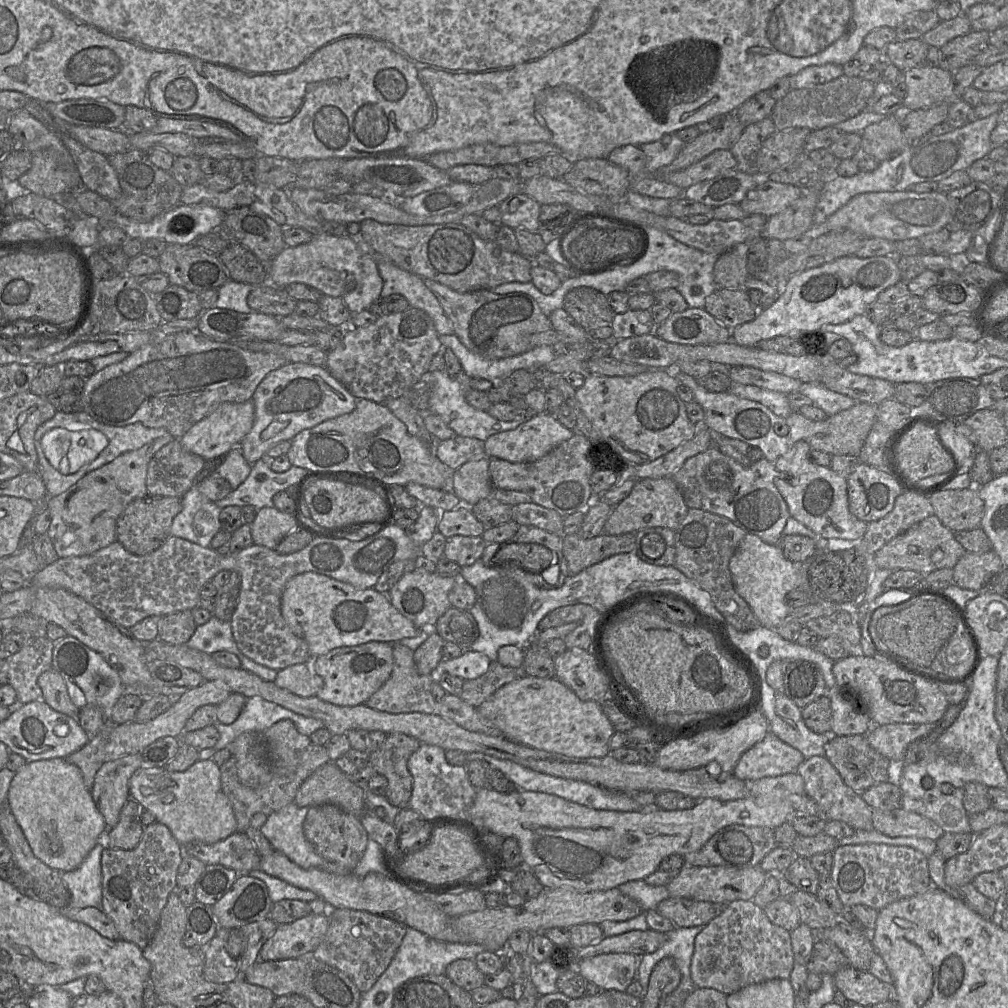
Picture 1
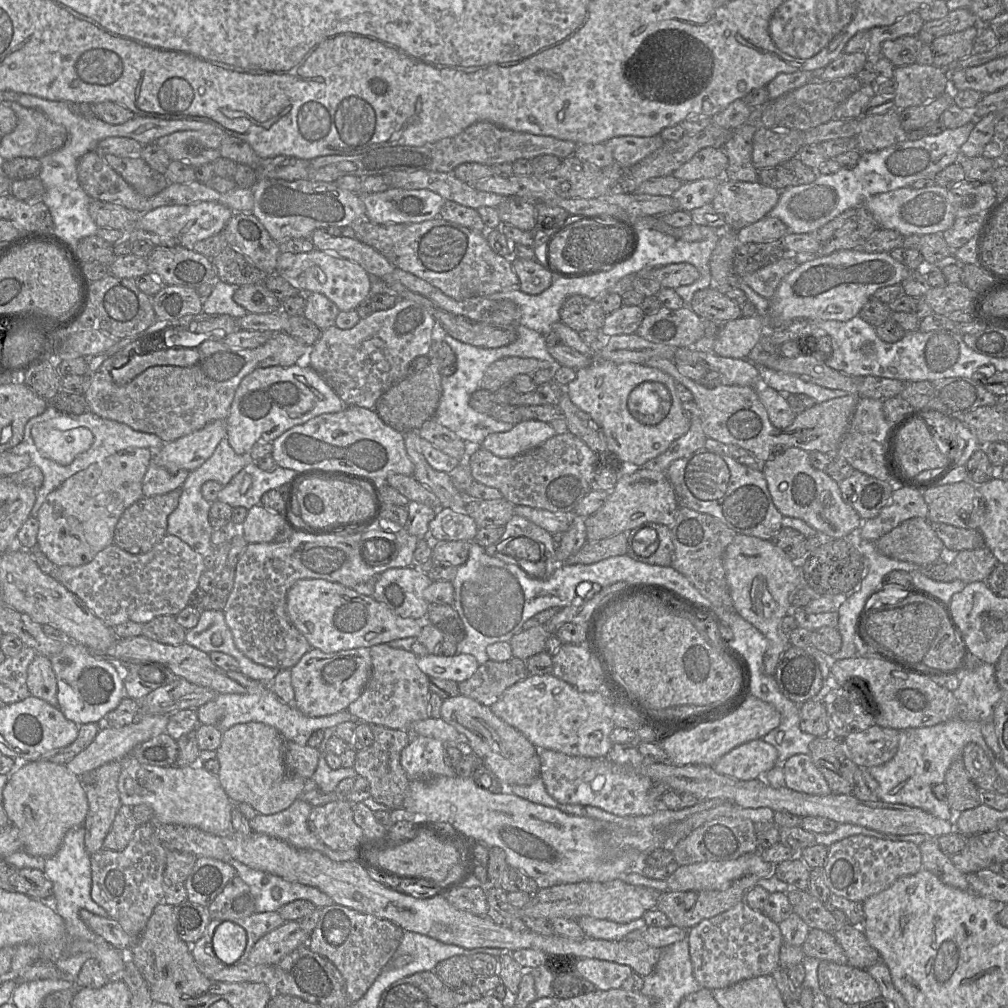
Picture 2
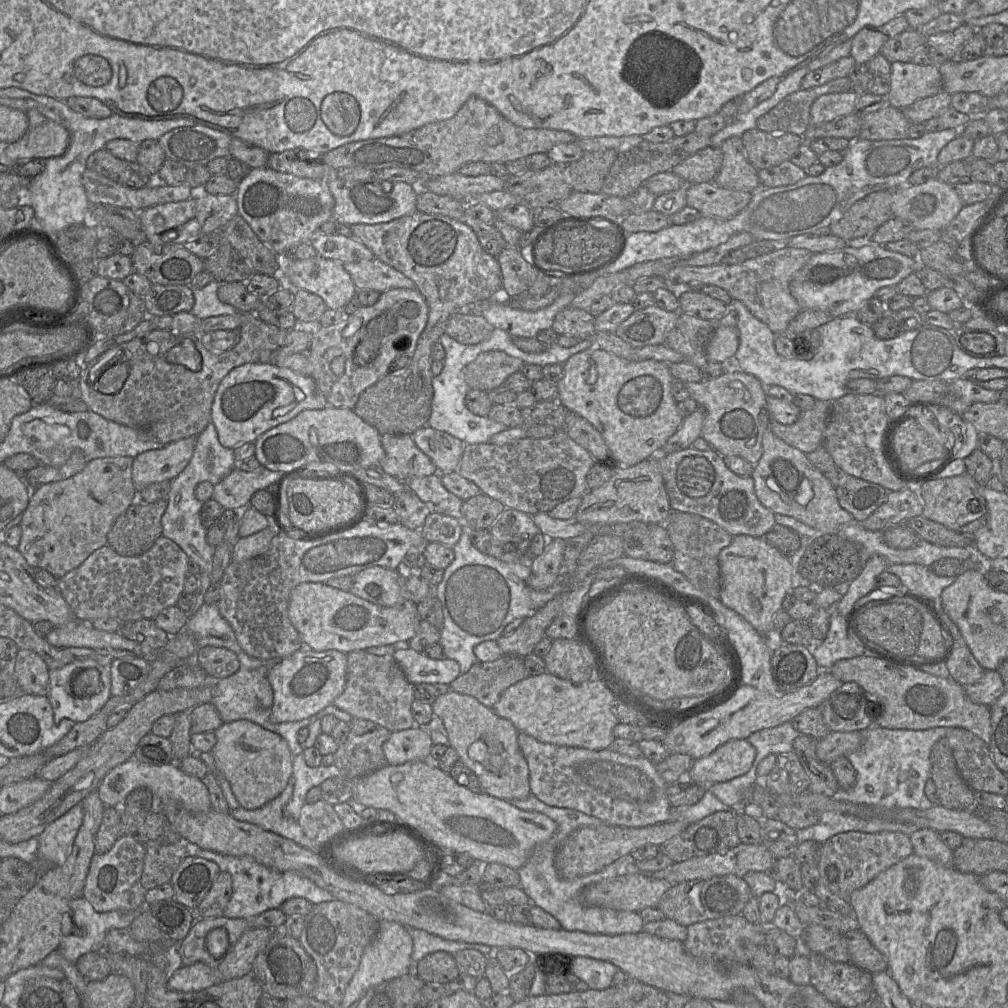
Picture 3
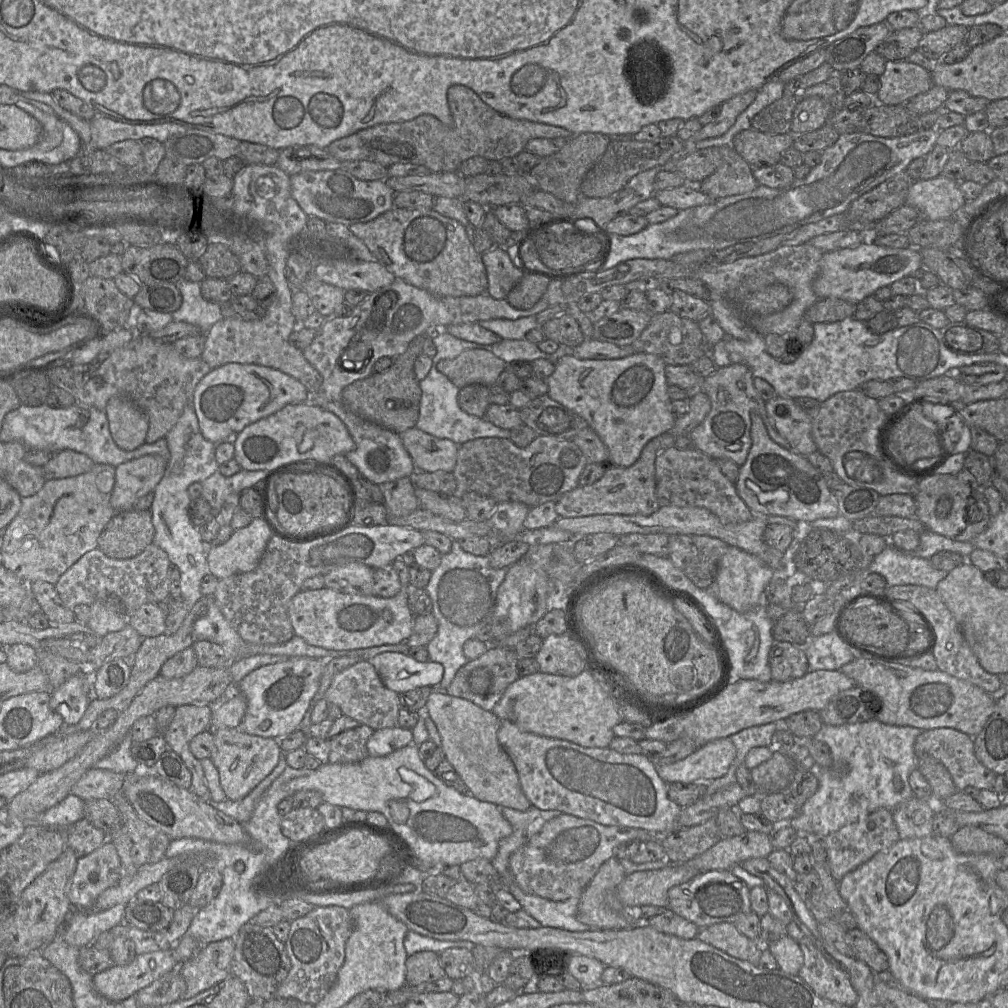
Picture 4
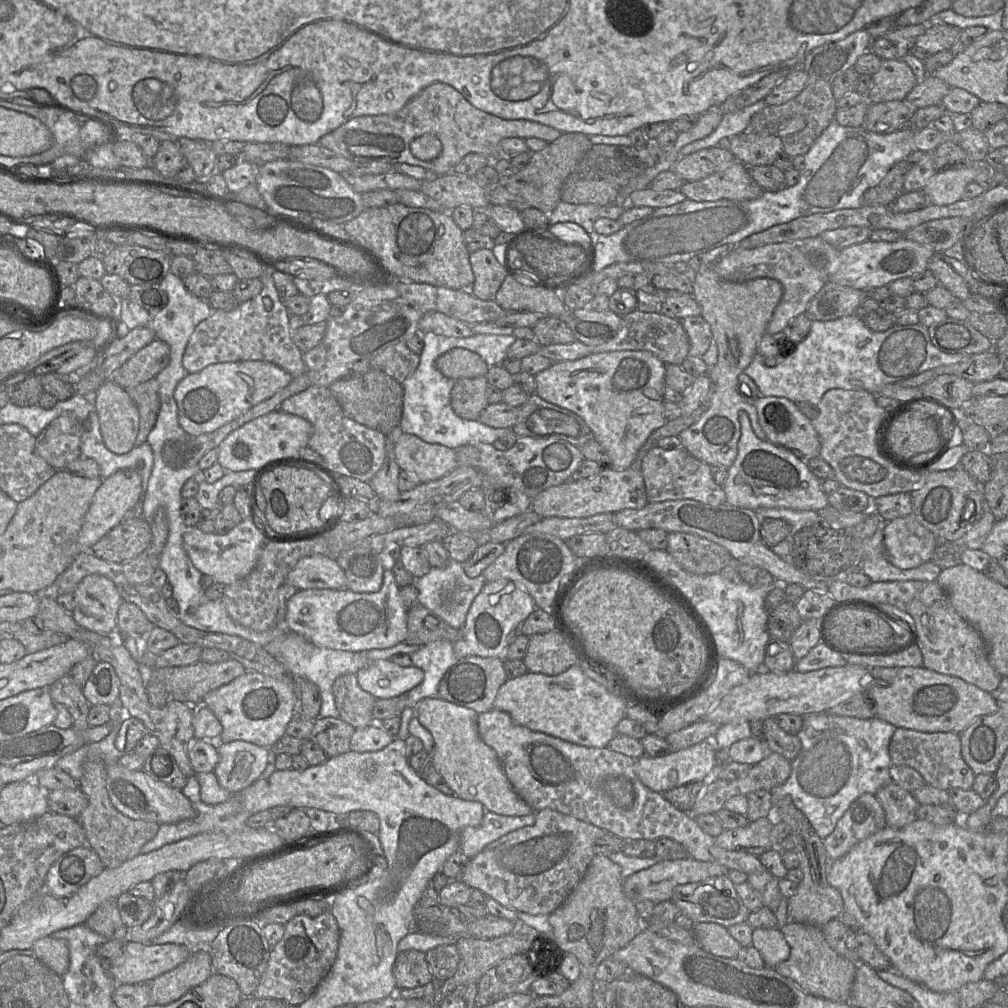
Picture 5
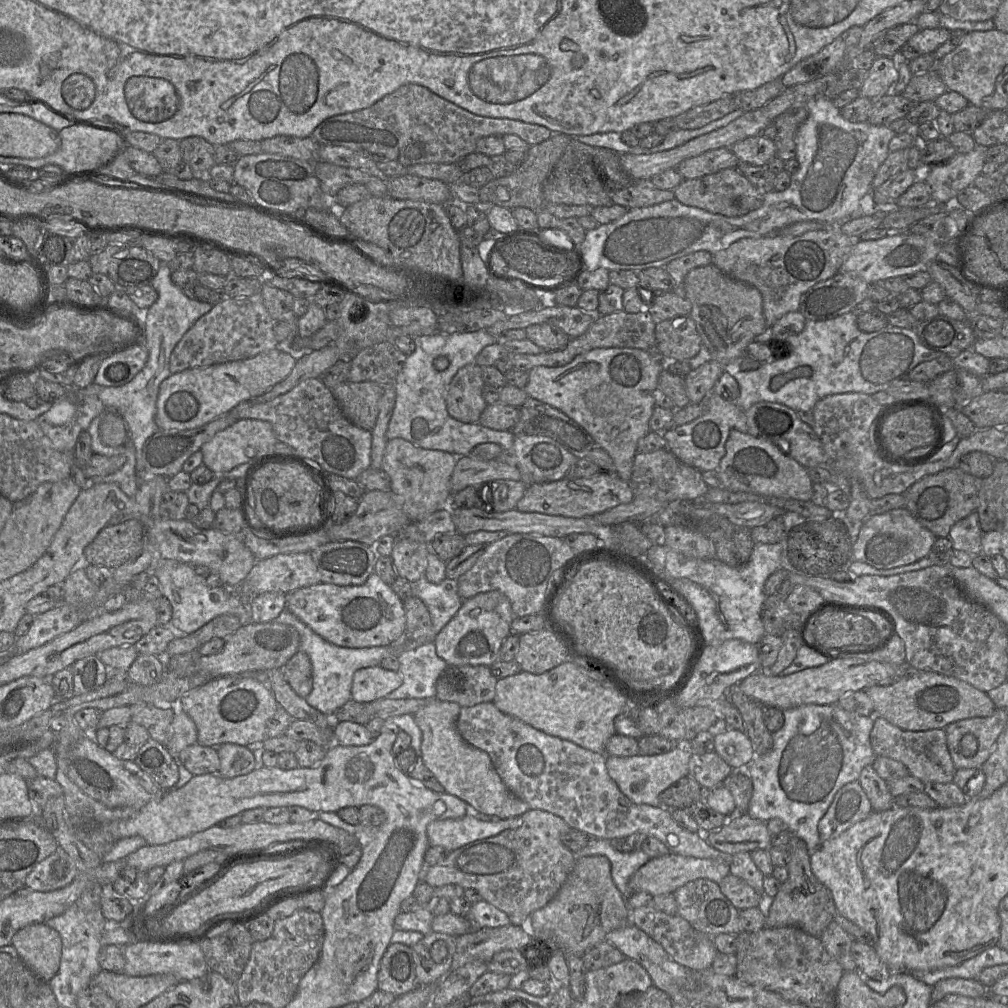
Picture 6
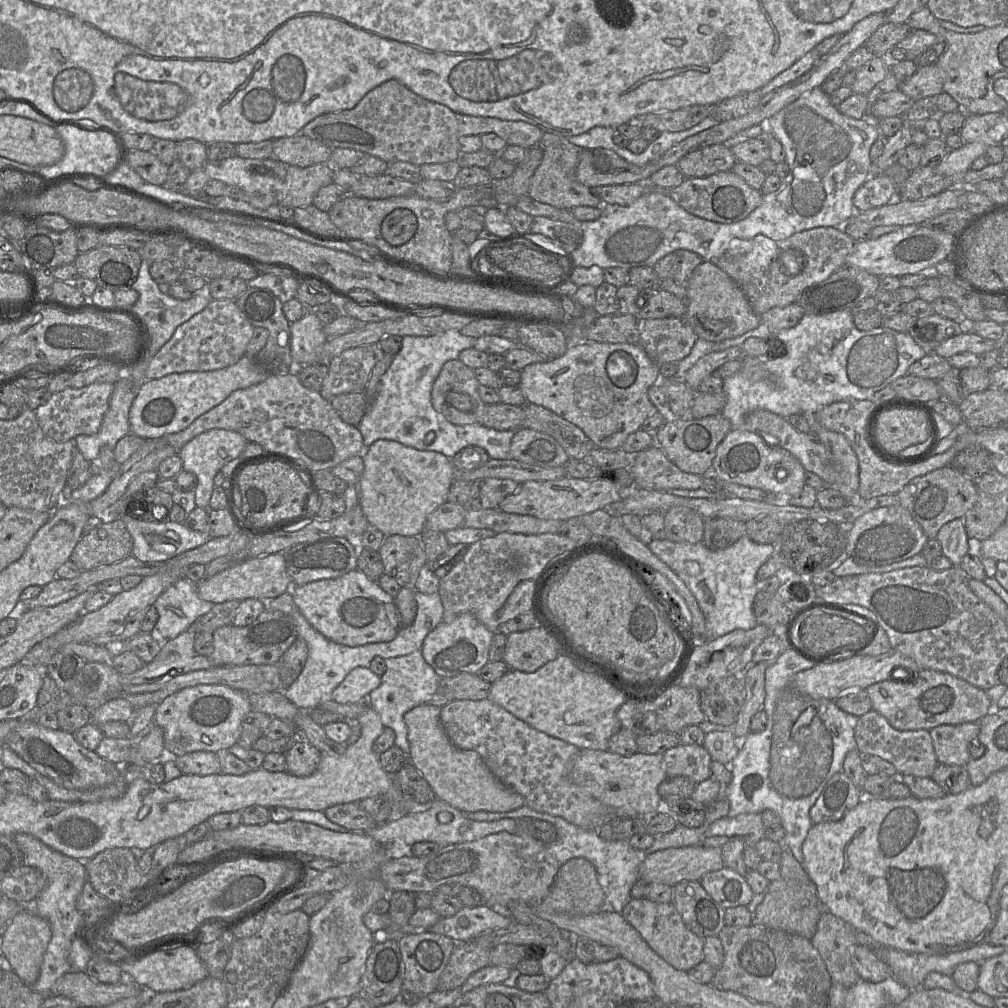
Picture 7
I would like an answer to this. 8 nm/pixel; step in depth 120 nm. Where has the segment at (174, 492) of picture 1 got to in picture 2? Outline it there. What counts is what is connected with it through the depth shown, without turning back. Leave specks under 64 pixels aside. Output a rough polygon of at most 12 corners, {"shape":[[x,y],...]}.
{"shape":[[152,458],[142,481],[143,496],[181,488],[189,472],[169,471]]}

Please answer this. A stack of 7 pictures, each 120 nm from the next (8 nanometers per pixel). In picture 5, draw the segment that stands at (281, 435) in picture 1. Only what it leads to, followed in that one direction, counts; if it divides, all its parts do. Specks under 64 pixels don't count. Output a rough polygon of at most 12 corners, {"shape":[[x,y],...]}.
{"shape":[[269,361],[210,364],[176,386],[179,424],[213,432],[287,386]]}

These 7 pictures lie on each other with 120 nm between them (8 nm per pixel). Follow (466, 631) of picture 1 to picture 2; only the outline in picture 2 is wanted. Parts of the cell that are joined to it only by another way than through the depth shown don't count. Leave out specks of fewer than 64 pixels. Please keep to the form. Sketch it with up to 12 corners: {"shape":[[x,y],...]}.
{"shape":[[430,603],[427,621],[444,641],[465,637],[463,622],[452,605]]}

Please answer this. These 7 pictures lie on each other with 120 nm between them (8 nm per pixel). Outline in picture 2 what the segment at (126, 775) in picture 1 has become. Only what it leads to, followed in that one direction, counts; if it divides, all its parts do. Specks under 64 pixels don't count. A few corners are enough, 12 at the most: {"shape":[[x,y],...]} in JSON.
{"shape":[[121,761],[92,772],[85,786],[89,809],[83,824],[90,856],[122,806]]}

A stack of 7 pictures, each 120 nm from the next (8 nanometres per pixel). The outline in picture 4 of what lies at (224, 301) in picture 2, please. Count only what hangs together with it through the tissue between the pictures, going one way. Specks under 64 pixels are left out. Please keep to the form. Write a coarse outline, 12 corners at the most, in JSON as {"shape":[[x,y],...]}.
{"shape":[[200,282],[175,285],[182,304],[173,321],[193,324],[204,334],[224,318],[220,304],[202,296]]}

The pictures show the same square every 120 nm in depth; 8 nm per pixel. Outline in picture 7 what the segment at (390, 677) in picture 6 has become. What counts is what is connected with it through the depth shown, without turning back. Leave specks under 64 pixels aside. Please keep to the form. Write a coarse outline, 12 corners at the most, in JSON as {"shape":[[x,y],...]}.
{"shape":[[356,667],[333,691],[341,704],[364,702],[381,677]]}

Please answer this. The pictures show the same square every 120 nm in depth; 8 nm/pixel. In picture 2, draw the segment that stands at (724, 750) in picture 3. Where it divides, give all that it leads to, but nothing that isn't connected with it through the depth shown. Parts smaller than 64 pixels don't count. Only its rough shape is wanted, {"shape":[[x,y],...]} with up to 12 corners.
{"shape":[[757,739],[732,749],[711,767],[748,781],[776,765],[772,745]]}

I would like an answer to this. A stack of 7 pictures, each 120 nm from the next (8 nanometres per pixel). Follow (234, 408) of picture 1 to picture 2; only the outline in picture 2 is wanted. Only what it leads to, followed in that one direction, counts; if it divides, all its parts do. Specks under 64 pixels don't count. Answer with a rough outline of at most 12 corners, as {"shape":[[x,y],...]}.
{"shape":[[214,420],[154,451],[169,471],[200,467],[226,437]]}

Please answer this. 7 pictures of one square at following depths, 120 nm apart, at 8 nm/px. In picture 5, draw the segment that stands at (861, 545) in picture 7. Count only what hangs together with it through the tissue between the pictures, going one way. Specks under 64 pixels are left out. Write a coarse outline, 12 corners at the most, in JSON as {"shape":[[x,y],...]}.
{"shape":[[911,514],[883,524],[888,561],[931,561],[938,538]]}

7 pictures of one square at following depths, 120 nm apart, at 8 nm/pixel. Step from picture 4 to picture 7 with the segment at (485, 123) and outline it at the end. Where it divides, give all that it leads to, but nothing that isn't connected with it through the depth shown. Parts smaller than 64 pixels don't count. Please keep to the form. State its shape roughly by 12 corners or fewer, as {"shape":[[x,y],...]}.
{"shape":[[395,79],[301,133],[386,163],[457,161],[463,136],[531,149],[523,121],[456,113]]}

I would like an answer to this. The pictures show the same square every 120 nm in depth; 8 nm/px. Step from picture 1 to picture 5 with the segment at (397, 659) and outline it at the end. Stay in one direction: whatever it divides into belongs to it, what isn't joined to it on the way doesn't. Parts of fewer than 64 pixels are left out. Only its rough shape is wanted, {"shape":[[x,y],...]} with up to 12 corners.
{"shape":[[356,674],[339,676],[332,692],[340,719],[355,729],[373,718],[377,698]]}

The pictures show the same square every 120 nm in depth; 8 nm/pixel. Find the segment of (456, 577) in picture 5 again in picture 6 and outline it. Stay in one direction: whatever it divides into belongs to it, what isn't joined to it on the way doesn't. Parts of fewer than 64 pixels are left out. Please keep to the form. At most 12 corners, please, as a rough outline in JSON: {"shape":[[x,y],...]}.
{"shape":[[457,580],[414,584],[414,595],[427,606],[437,634],[463,600]]}

